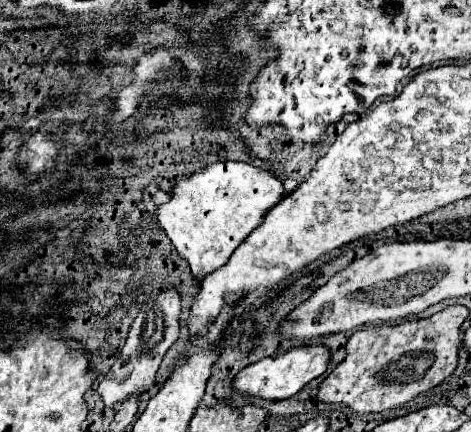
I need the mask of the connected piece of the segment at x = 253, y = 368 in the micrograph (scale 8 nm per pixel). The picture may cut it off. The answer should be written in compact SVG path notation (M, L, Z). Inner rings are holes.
M300 346L292 348L288 352L258 360L246 368L242 368L234 380L232 380L232 390L238 390L250 398L260 398L260 400L286 400L300 392L310 380L322 376L328 366L328 348L326 346Z

